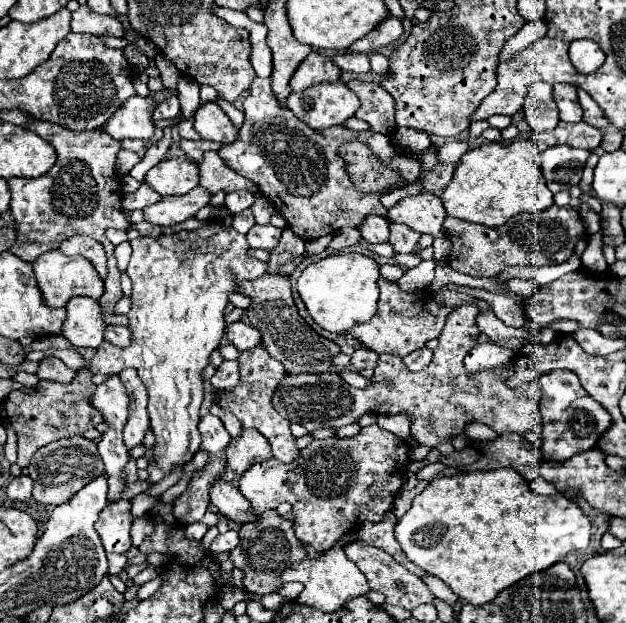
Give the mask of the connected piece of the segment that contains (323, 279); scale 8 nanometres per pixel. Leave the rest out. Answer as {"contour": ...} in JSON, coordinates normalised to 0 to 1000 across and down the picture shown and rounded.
{"contour":[[[530,408],[508,421],[489,427],[473,453],[473,465],[498,507],[498,514],[534,536],[550,536],[562,523],[588,517],[594,504],[601,504],[604,485],[604,459],[601,449],[607,446],[604,424],[597,414],[581,408]]]}

